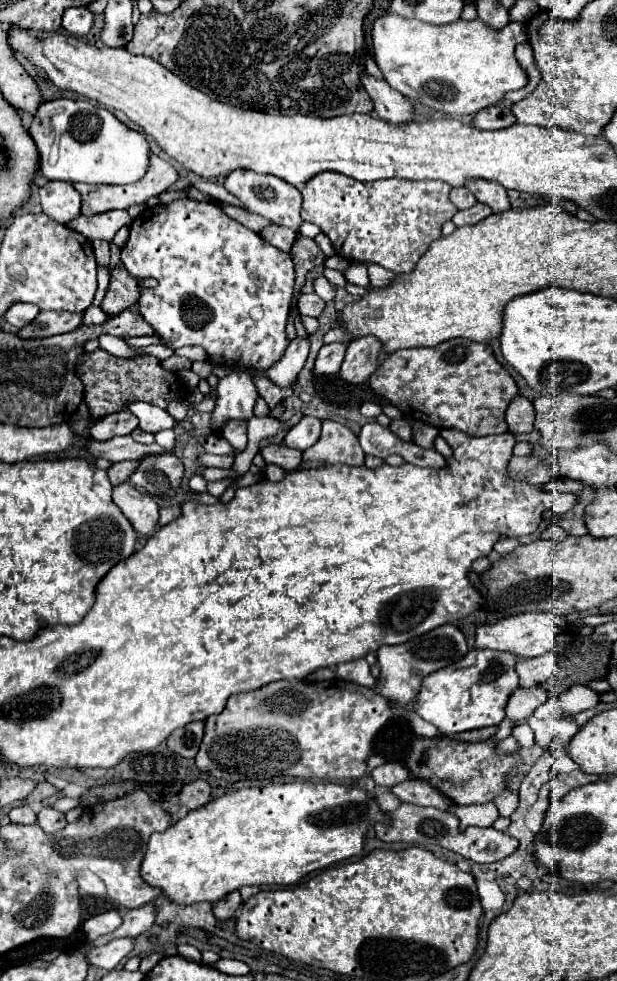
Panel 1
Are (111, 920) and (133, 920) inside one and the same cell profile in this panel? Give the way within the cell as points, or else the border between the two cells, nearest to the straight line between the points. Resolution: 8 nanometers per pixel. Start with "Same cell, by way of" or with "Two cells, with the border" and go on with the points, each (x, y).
Two cells, with the border (94, 942), (101, 936), (114, 933), (114, 931), (116, 931), (116, 929), (118, 929), (118, 927), (122, 925), (123, 911)

